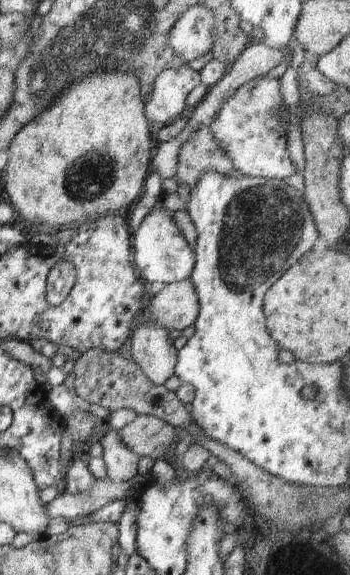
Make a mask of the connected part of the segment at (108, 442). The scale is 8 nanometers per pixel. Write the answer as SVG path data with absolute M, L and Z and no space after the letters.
M107 426L99 444L103 447L103 461L108 478L112 481L127 482L140 473L143 461L123 445L116 430Z

